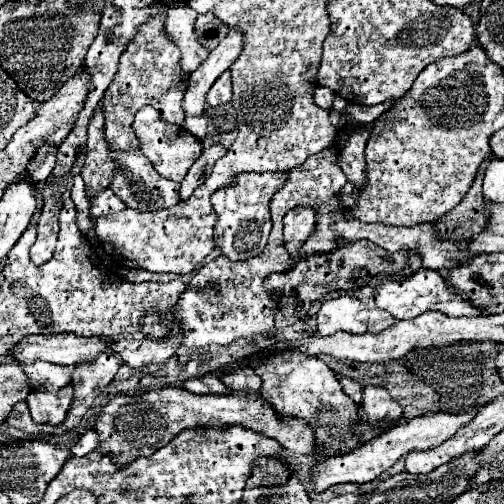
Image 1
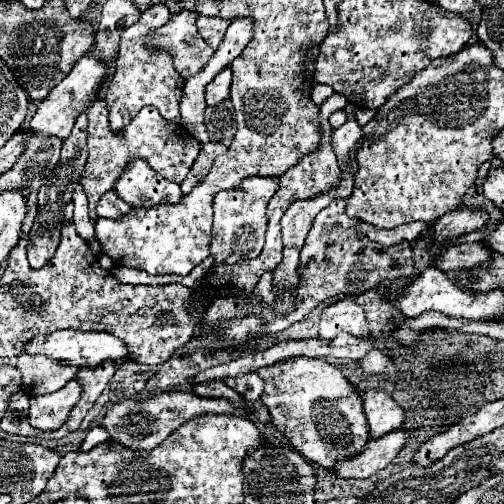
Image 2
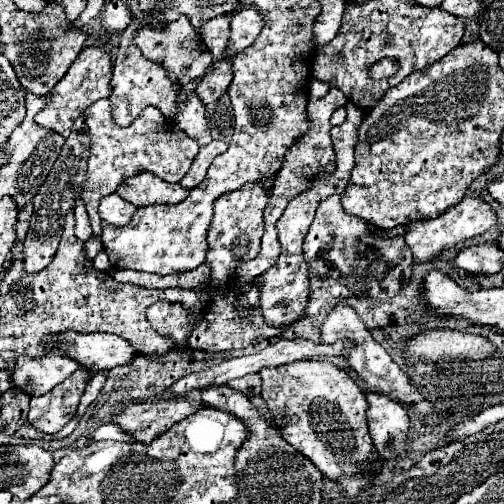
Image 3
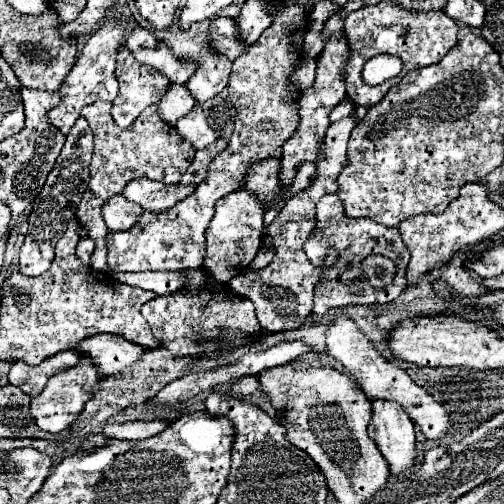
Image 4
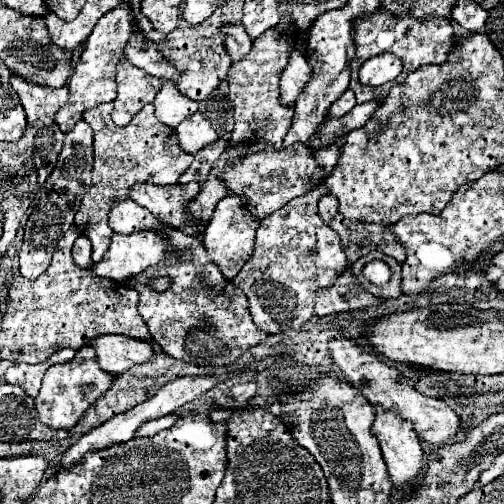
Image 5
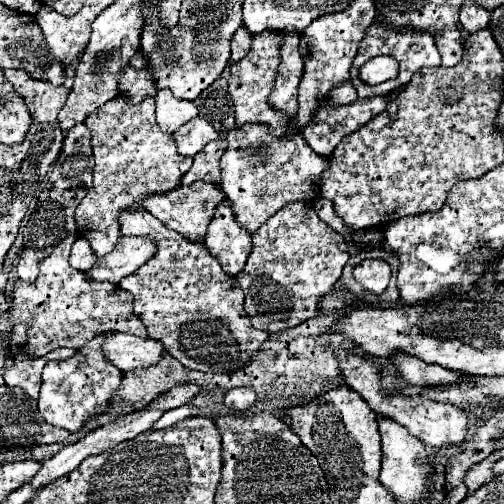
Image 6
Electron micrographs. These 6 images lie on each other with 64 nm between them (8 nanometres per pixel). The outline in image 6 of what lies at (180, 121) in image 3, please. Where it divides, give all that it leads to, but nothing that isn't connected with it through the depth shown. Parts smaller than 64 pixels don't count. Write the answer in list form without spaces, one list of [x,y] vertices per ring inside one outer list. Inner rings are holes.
[[[196,116],[188,124],[184,124],[174,134],[178,152],[184,156],[196,156],[208,142],[212,142],[216,138],[218,138],[218,132],[200,116]]]

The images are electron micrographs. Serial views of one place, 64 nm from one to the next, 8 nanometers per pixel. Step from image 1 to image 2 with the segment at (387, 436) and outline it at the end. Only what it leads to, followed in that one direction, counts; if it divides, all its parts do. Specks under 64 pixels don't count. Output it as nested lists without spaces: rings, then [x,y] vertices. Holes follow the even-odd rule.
[[[402,430],[402,432],[390,432],[388,436],[382,436],[380,440],[370,440],[368,448],[360,456],[354,456],[350,460],[342,460],[340,464],[336,464],[334,474],[342,478],[372,476],[376,470],[382,470],[398,456],[398,452],[406,446],[410,436],[412,432]]]

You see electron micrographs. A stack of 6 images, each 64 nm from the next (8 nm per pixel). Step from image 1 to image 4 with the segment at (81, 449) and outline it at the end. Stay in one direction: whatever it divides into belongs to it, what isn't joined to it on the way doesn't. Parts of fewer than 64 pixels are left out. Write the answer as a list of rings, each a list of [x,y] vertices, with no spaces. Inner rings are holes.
[[[150,420],[150,422],[124,422],[124,424],[108,424],[104,428],[104,434],[110,438],[120,438],[120,440],[142,440],[148,436],[154,436],[158,432],[162,432],[168,426],[168,422],[164,420]]]

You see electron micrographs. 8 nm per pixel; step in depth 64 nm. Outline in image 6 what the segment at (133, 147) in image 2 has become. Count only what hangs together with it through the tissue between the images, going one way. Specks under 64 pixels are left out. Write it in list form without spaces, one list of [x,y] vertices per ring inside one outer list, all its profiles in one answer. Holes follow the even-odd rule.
[[[126,96],[106,102],[98,112],[86,118],[86,126],[92,134],[94,150],[94,184],[76,208],[76,224],[82,238],[88,238],[92,250],[104,256],[114,250],[120,232],[120,212],[126,208],[140,208],[146,196],[164,194],[180,186],[180,178],[190,170],[192,158],[176,152],[172,134],[160,132],[156,124],[154,98],[144,98],[140,104],[132,104]]]

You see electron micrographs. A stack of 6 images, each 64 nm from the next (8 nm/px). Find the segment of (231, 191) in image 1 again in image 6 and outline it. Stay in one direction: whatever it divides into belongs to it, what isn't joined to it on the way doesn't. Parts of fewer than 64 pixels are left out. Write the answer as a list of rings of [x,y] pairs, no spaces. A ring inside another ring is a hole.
[[[222,204],[222,208],[216,208],[204,244],[210,254],[218,258],[218,262],[224,266],[224,272],[236,276],[246,264],[252,246],[252,236],[248,236],[248,232],[244,232],[244,228],[236,224],[230,204]]]

